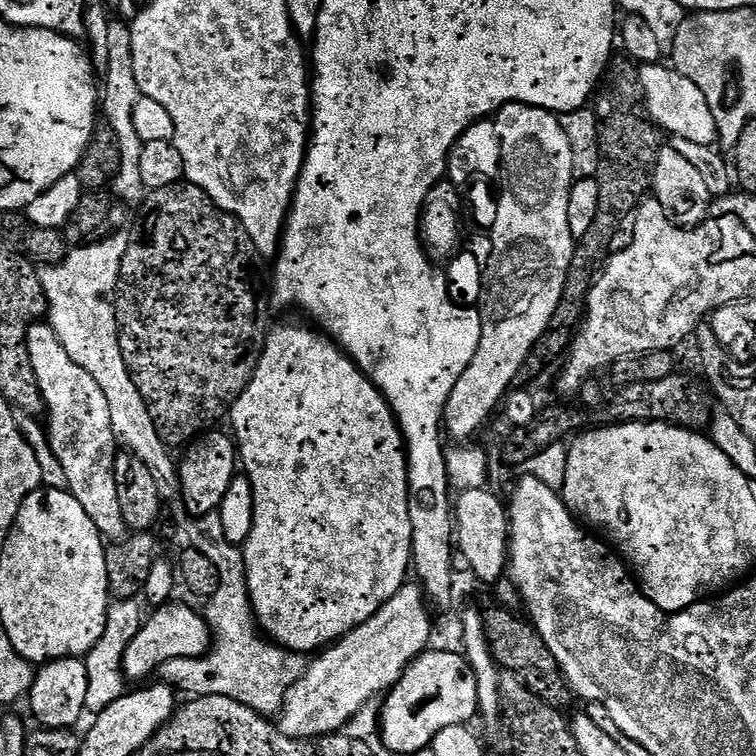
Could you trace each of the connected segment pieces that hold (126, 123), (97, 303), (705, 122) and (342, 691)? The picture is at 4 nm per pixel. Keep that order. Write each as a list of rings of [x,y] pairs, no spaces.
[[[119,18],[113,19],[110,26],[110,58],[108,66],[102,76],[102,96],[112,103],[112,117],[110,123],[120,140],[122,150],[122,166],[118,170],[114,181],[114,196],[117,201],[125,205],[139,205],[146,195],[146,189],[142,182],[142,174],[138,171],[138,158],[142,147],[138,134],[134,134],[134,114],[133,106],[140,101],[140,87],[134,78],[134,38],[131,27],[127,23],[123,24]]]
[[[116,230],[102,242],[85,248],[72,248],[64,257],[63,262],[43,269],[44,293],[48,299],[52,329],[58,334],[62,346],[66,346],[66,354],[70,354],[70,358],[74,358],[74,362],[78,362],[78,366],[82,366],[82,370],[86,370],[86,374],[90,374],[90,378],[94,378],[94,382],[98,382],[98,386],[102,386],[102,394],[106,394],[106,402],[110,402],[110,422],[114,426],[117,445],[123,446],[133,456],[142,458],[142,462],[150,470],[150,474],[158,486],[161,505],[172,504],[174,511],[183,513],[185,506],[183,500],[180,499],[182,482],[177,457],[173,455],[168,445],[162,442],[156,429],[156,423],[150,418],[150,410],[146,406],[138,386],[134,386],[132,376],[127,373],[126,364],[122,362],[121,353],[116,345],[112,302],[116,296],[119,268],[122,266],[122,258],[128,249],[129,239],[127,231]]]
[[[663,63],[643,65],[640,68],[640,77],[644,97],[648,103],[648,113],[652,115],[657,128],[667,133],[669,137],[686,138],[690,142],[709,146],[717,143],[714,114],[702,90],[698,90],[698,86],[690,82],[690,78],[678,74],[675,68],[665,66]]]
[[[405,582],[366,622],[350,630],[341,640],[323,649],[312,664],[304,669],[302,678],[290,688],[284,699],[282,710],[278,713],[278,727],[282,734],[295,740],[314,740],[322,736],[331,736],[347,729],[353,718],[373,703],[375,696],[385,693],[400,681],[404,671],[426,651],[432,640],[432,616],[428,613],[429,601],[423,588],[416,582]]]

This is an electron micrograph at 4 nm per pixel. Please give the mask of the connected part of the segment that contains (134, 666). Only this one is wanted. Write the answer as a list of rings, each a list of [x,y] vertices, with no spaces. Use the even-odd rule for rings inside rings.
[[[169,602],[159,605],[153,611],[156,613],[153,616],[151,613],[141,623],[138,634],[134,636],[134,642],[130,642],[130,646],[126,648],[126,654],[124,655],[124,675],[129,681],[147,681],[149,679],[147,676],[151,672],[153,675],[170,660],[203,656],[209,651],[210,640],[206,635],[205,617],[203,615],[196,616],[194,609],[187,608],[184,604],[176,603]]]

